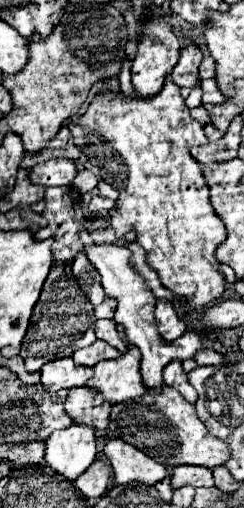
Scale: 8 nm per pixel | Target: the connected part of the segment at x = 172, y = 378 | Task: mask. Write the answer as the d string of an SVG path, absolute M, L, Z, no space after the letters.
M174 360L172 364L168 364L166 368L164 368L164 382L168 384L168 386L172 386L172 388L176 388L188 402L196 402L198 400L198 392L192 388L192 384L188 382L188 376L186 376L186 372L184 372L184 368L182 368L182 362L178 362L178 360Z

